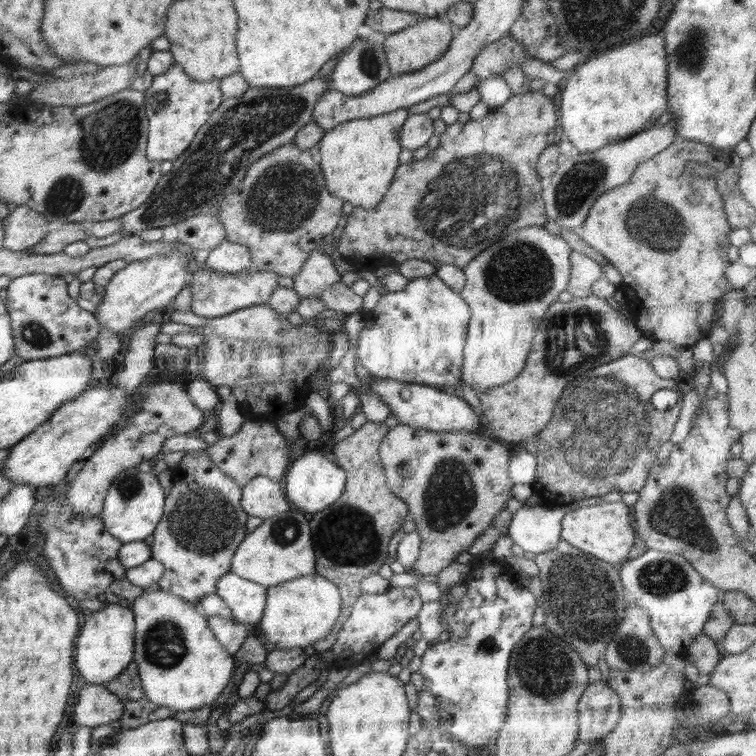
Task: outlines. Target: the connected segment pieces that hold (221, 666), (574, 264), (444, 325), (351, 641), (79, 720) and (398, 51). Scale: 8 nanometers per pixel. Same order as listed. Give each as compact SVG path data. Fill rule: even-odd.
M168 592L144 593L130 602L135 616L136 637L134 639L134 664L146 698L161 707L172 711L194 710L213 704L226 688L232 672L236 670L233 656L222 646L210 630L204 614L199 608L184 602Z
M570 252L571 275L567 291L573 298L586 298L592 295L592 285L603 276L601 265L588 256Z
M435 274L417 278L398 292L383 292L371 311L362 311L366 325L359 333L357 361L372 375L406 383L430 386L457 386L462 376L463 348L471 310L468 303Z
M412 586L406 588L390 587L383 594L362 594L356 600L351 614L338 632L338 640L334 641L329 649L334 652L336 660L344 660L344 654L347 654L348 658L356 656L360 662L368 652L370 654L384 641L398 633L408 621L416 619L424 604L418 597L415 587Z
M86 684L78 696L74 708L74 720L78 726L96 728L118 720L123 713L124 705L107 688L99 684Z
M428 17L400 32L385 35L382 45L387 56L390 76L416 72L439 59L446 52L453 35L451 24L444 17Z

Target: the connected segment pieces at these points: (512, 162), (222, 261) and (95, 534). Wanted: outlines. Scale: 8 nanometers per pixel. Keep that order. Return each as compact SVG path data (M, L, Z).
M540 90L512 95L480 120L447 126L439 137L438 148L426 159L398 166L390 188L374 208L352 209L343 234L337 239L336 250L358 272L394 267L411 259L424 260L436 269L453 265L463 270L484 248L507 234L534 225L544 227L547 214L540 196L544 182L535 168L542 152L555 145L556 122L553 99Z
M222 240L212 248L205 266L219 273L233 274L252 269L252 254L243 244Z
M64 495L46 506L46 514L40 520L40 532L44 536L46 562L68 598L77 601L96 598L105 593L112 582L125 576L127 569L117 557L123 542L105 530L99 516L73 515Z

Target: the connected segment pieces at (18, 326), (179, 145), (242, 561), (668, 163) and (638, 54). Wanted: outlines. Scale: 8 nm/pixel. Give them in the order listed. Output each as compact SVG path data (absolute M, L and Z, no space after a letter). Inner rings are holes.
M32 273L13 278L5 288L16 356L28 362L81 352L93 345L99 333L99 322L94 313L79 307L68 295L67 284L68 278L64 276Z
M178 64L162 74L153 76L152 85L144 91L145 113L149 126L148 160L173 162L186 151L199 129L224 100L219 91L219 81L219 79L195 81Z
M292 507L286 512L264 519L262 524L244 537L240 546L234 551L231 571L268 588L314 574L315 564L308 520L302 512Z
M677 136L670 147L640 163L627 184L604 192L594 201L579 230L586 244L598 250L612 266L620 270L623 281L619 289L622 289L641 336L653 343L666 340L678 349L691 348L700 339L707 338L717 320L714 310L719 298L733 289L725 277L731 264L727 256L730 246L727 236L732 228L723 209L723 198L716 187L717 180L713 176L692 174L686 169L690 162L712 168L712 172L721 172L729 166L724 160L716 158L712 149L704 143ZM694 193L700 195L700 202L692 204L688 199Z
M662 32L654 34L654 36L646 36L646 38L640 38L640 40L634 40L630 44L624 44L620 48L614 48L610 52L604 52L600 54L598 58L594 60L588 60L586 64L582 64L582 68L574 68L576 72L570 75L566 87L562 90L562 96L560 96L560 127L564 131L564 139L570 141L572 145L579 151L579 153L592 153L598 151L600 148L604 148L608 145L616 144L643 132L644 130L653 128L656 125L656 121L665 112L667 112L668 101L667 101L667 58L664 54L665 38Z

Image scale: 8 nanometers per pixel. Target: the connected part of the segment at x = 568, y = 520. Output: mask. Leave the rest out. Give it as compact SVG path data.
M624 501L600 503L569 510L561 522L561 540L569 542L597 559L618 564L628 559L630 548L636 542L636 532L632 528L630 508Z

